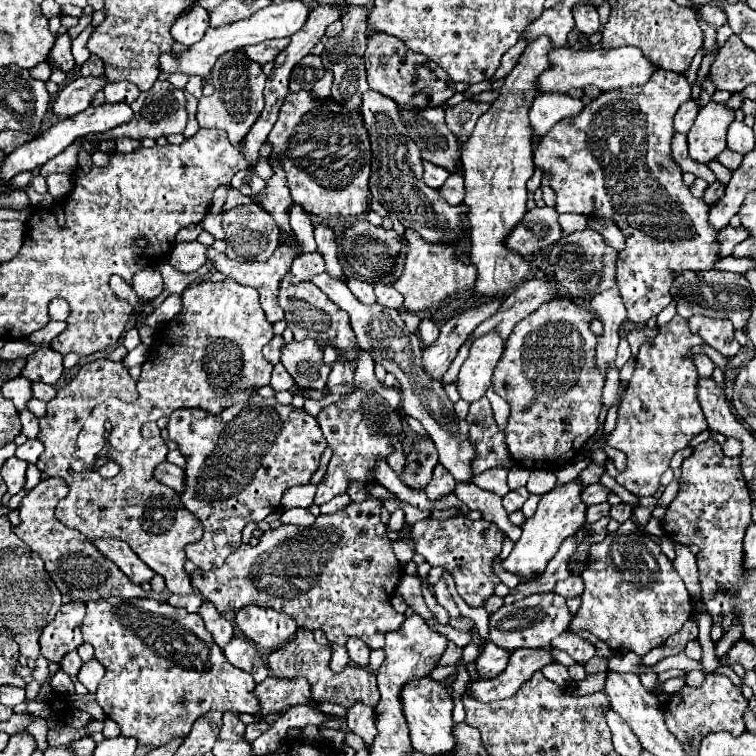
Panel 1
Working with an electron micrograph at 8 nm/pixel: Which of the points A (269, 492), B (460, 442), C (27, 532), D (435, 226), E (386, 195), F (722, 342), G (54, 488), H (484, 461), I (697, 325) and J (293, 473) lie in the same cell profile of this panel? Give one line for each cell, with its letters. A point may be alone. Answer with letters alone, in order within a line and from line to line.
A J
B
C G
D E
F I
H

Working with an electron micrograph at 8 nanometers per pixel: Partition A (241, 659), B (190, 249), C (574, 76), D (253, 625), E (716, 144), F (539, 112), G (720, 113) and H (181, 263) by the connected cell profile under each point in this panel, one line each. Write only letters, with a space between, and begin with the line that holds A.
A
B H
C
D
E G
F

